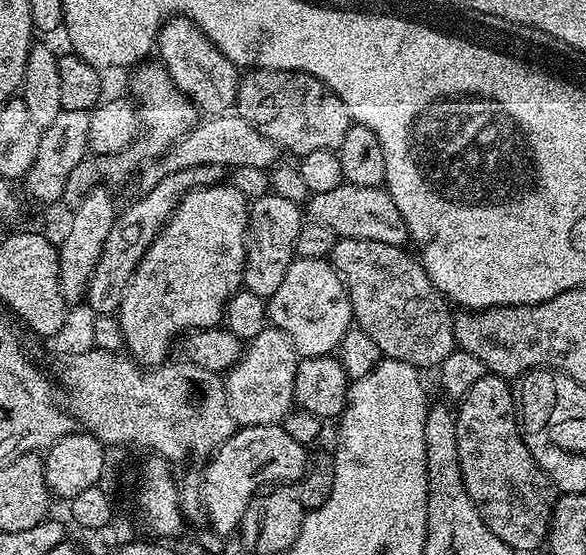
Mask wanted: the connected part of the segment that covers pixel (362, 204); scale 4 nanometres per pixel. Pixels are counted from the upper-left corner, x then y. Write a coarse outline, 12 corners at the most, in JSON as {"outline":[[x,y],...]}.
{"outline":[[383,187],[316,192],[310,218],[338,236],[403,247],[405,217]]}

